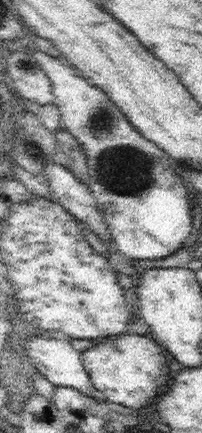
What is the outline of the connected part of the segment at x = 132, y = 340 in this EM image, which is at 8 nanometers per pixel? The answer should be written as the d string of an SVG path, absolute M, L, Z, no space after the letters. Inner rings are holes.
M122 333L105 338L82 352L81 361L101 398L136 411L171 384L165 355L165 348L152 336Z

